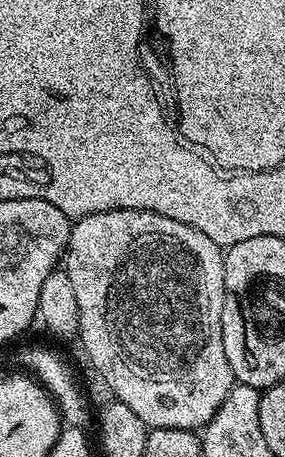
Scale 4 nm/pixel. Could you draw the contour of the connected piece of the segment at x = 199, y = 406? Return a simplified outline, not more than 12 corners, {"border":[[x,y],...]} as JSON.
{"border":[[138,209],[72,223],[79,342],[145,427],[234,386],[224,251]]}

